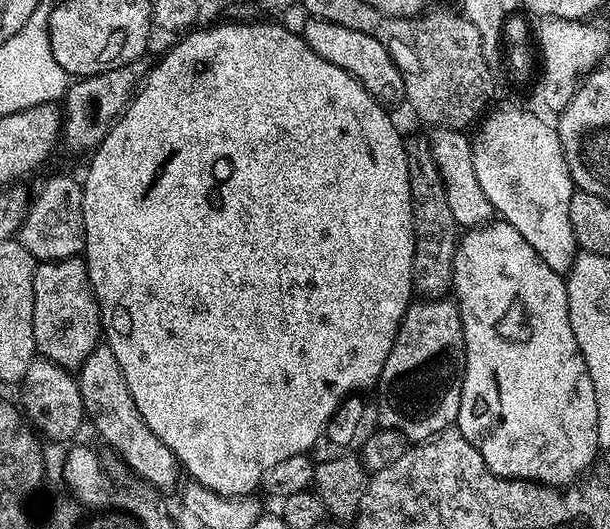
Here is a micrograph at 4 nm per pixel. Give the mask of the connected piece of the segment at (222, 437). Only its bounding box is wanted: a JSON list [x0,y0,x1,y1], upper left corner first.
[81,23,413,497]

